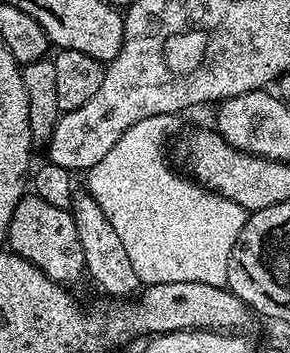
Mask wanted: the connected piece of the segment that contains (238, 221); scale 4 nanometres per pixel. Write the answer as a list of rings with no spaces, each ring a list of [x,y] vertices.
[[[172,115],[144,117],[144,121],[136,121],[136,125],[132,125],[132,129],[125,131],[120,137],[120,141],[116,141],[116,145],[112,145],[112,149],[108,149],[108,153],[104,153],[104,157],[100,157],[100,161],[96,161],[96,165],[90,168],[85,176],[85,179],[87,178],[85,190],[97,201],[100,209],[104,209],[104,217],[108,217],[108,221],[112,221],[112,229],[116,229],[120,241],[124,245],[124,250],[128,252],[128,261],[132,261],[132,269],[136,269],[136,277],[139,284],[149,285],[152,283],[167,283],[168,281],[200,281],[208,285],[226,287],[228,257],[232,257],[232,245],[236,245],[236,237],[240,237],[240,229],[244,229],[248,212],[240,205],[236,205],[236,201],[230,201],[228,197],[218,195],[215,191],[207,191],[202,184],[194,182],[193,179],[185,174],[179,173],[177,175],[165,163],[166,151],[162,146],[166,143],[166,134],[177,129],[178,121]]]

